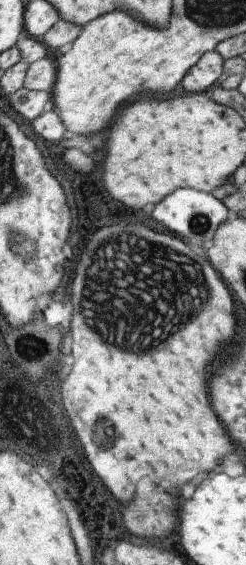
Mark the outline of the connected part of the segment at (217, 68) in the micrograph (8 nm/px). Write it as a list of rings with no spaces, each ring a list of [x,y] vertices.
[[[206,51],[181,80],[188,93],[206,93],[223,70],[223,58],[214,51]]]

